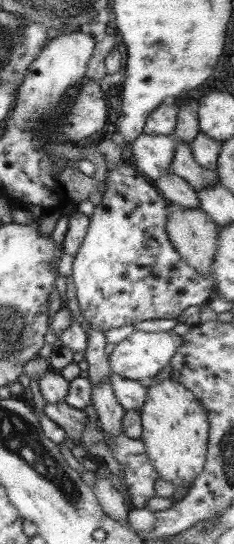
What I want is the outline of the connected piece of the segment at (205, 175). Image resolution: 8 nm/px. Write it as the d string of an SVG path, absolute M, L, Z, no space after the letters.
M175 143L175 152L169 172L185 180L194 191L209 188L217 182L213 171L195 161L189 146L183 143Z

